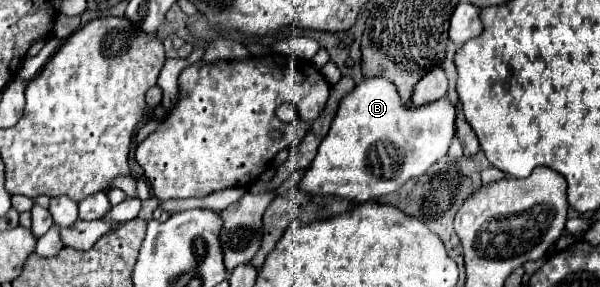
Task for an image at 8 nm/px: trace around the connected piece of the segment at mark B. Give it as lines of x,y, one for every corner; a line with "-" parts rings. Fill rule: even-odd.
366,78
342,98
328,136
298,188
304,194
340,196
356,204
396,192
410,178
422,176
448,152
454,136
456,106
442,98
438,102
410,108
402,106
394,84
386,78

